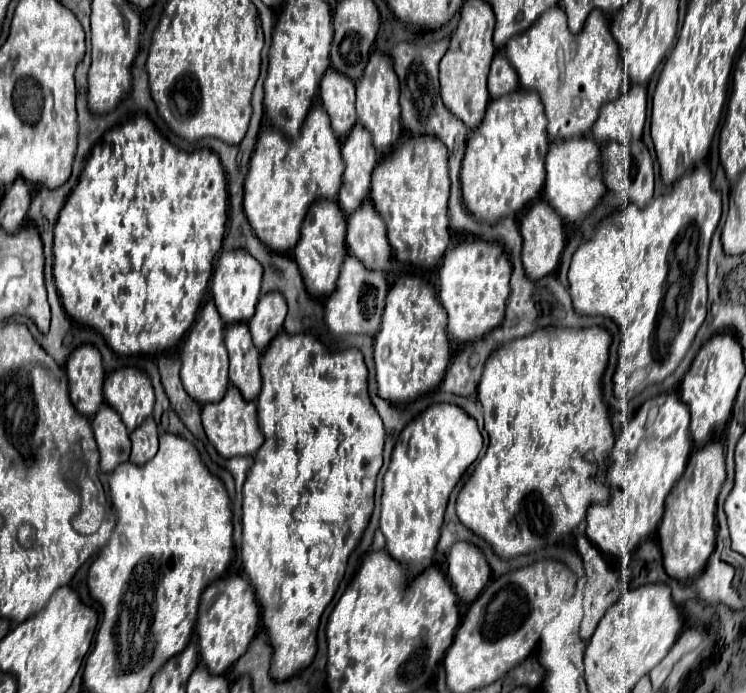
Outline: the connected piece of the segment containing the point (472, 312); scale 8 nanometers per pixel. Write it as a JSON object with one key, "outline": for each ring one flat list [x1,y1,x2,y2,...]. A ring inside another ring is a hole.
{"outline":[[472,239,446,251,438,269,438,299,448,313,448,333,458,341,480,339,504,321,506,299,510,295,512,265,498,243]]}

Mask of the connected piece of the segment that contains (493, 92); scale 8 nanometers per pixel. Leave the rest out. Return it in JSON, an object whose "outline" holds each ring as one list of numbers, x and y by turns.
{"outline":[[498,53,492,61,492,69,490,69,490,77,488,77,490,97,498,99,516,89,518,89,518,75,512,69,512,65,506,61,506,57,502,53]]}

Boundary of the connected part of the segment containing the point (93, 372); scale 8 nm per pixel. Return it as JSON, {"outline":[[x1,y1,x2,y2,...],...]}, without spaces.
{"outline":[[80,345,74,349,66,361,66,375,72,403,82,415,92,417,104,403,104,367,100,351,94,345]]}

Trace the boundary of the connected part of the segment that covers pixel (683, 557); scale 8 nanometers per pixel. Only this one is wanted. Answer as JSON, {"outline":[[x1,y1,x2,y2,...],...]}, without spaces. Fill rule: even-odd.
{"outline":[[712,439,702,451,690,455,682,479,674,485,666,499,666,511,658,525,660,549,664,555,664,569,674,579,690,579,698,575,716,545,716,499,726,481,724,471,724,447,718,439]]}

